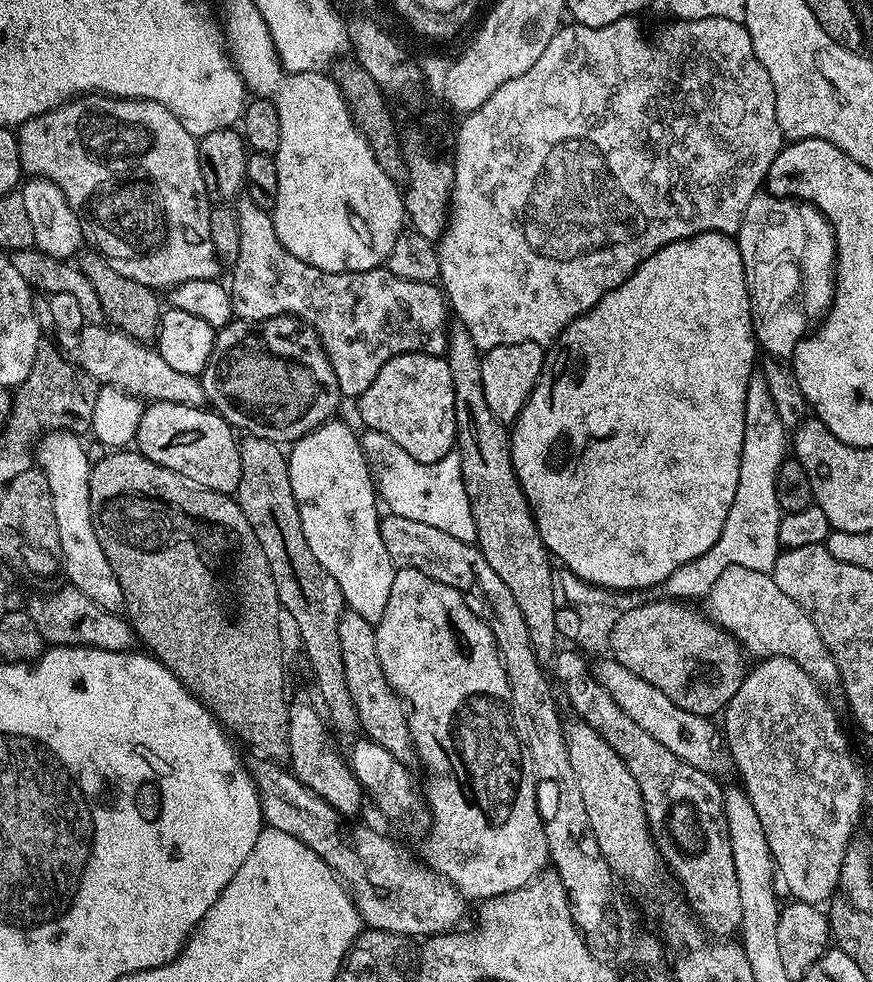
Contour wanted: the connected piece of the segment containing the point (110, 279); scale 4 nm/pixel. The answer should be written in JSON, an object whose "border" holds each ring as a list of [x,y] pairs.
{"border":[[[88,251],[79,257],[78,267],[94,286],[94,294],[98,294],[103,319],[111,327],[124,332],[130,338],[141,342],[155,341],[160,331],[162,311],[162,300],[160,304],[159,298],[156,297],[159,295],[142,282],[134,282],[134,278],[126,278],[126,274],[118,274],[118,270],[114,270],[114,266],[110,266],[110,262],[100,255],[99,251]]]}

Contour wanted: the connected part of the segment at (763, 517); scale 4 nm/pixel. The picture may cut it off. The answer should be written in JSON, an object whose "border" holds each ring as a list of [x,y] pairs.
{"border":[[[754,370],[747,386],[746,414],[738,487],[723,523],[722,534],[704,556],[683,563],[665,580],[665,595],[675,600],[707,597],[714,582],[728,568],[738,565],[756,573],[770,574],[780,553],[777,542],[782,515],[777,500],[777,476],[788,454],[788,433],[780,416],[770,384],[761,370]]]}

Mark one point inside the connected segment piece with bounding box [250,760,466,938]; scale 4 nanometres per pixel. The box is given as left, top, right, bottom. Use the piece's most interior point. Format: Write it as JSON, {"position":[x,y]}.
{"position":[391,894]}

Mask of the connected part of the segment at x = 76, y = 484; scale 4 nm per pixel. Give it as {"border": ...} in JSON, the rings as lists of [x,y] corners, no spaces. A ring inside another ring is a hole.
{"border":[[[45,431],[39,437],[34,448],[34,460],[39,471],[46,474],[46,482],[50,482],[50,494],[54,498],[54,518],[58,518],[58,538],[62,542],[63,575],[68,575],[67,583],[73,588],[82,590],[91,600],[108,602],[107,600],[121,599],[120,584],[114,578],[114,570],[110,570],[110,562],[98,542],[98,534],[94,530],[94,522],[90,514],[90,474],[92,464],[80,445],[81,437],[70,431]]]}

